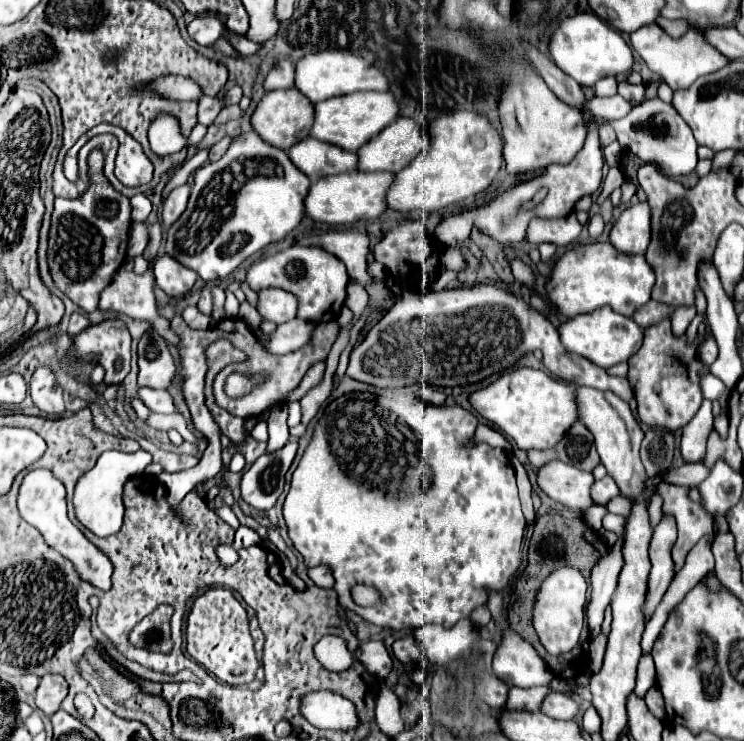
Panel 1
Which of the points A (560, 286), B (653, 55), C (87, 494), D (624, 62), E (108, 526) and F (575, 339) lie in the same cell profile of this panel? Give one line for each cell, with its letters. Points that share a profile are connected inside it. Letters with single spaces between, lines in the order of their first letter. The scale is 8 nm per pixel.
A
B
C E
D
F

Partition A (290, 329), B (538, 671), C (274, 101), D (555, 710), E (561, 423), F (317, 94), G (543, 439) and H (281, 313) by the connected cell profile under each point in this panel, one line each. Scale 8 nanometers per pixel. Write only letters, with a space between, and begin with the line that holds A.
A
B
C
D
E G
F
H

